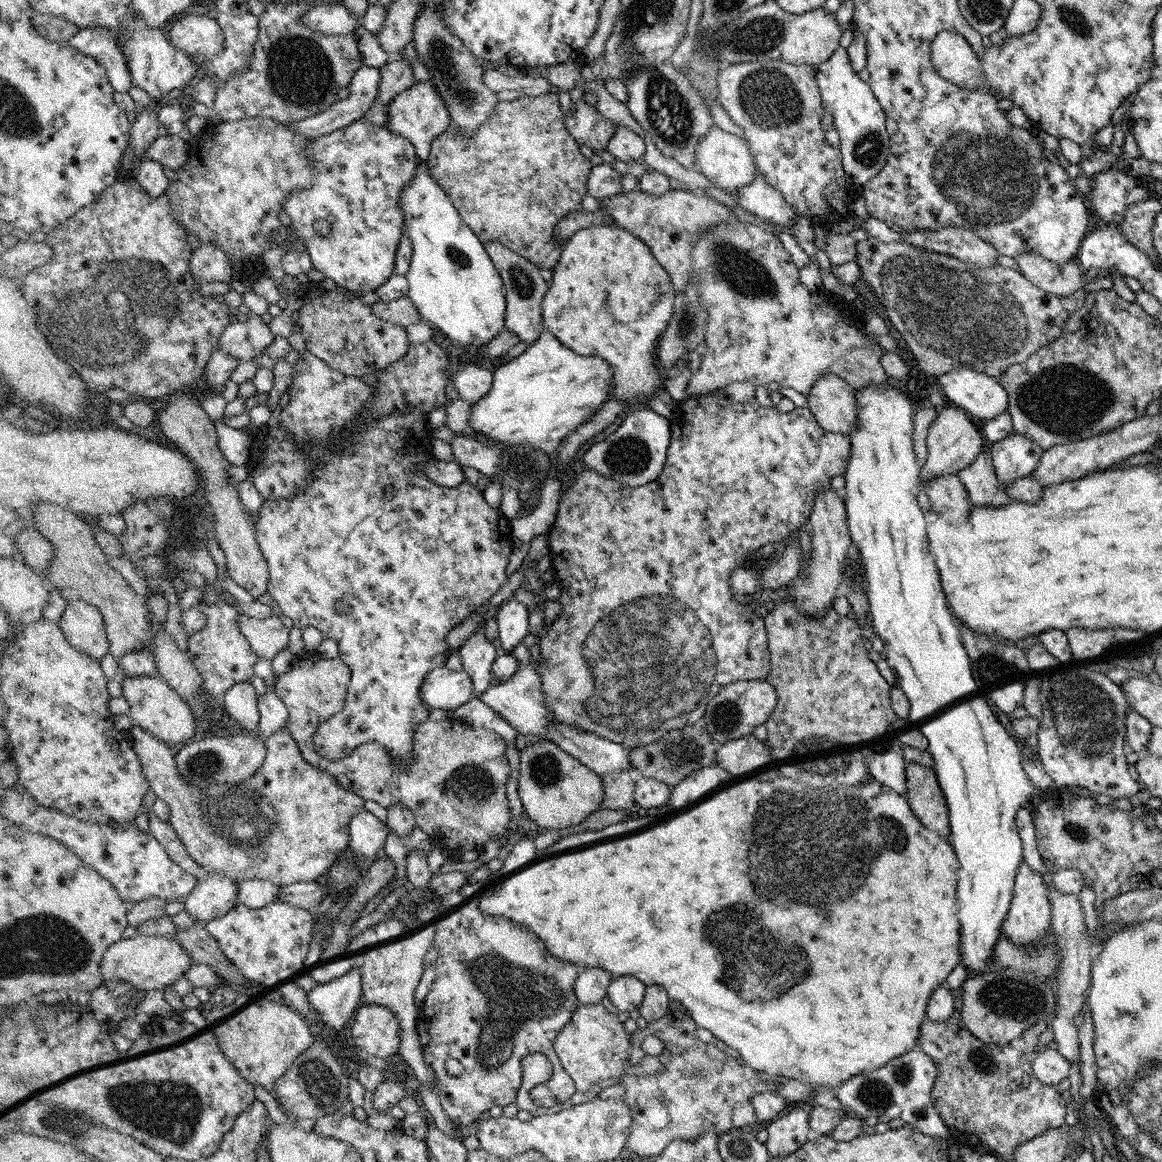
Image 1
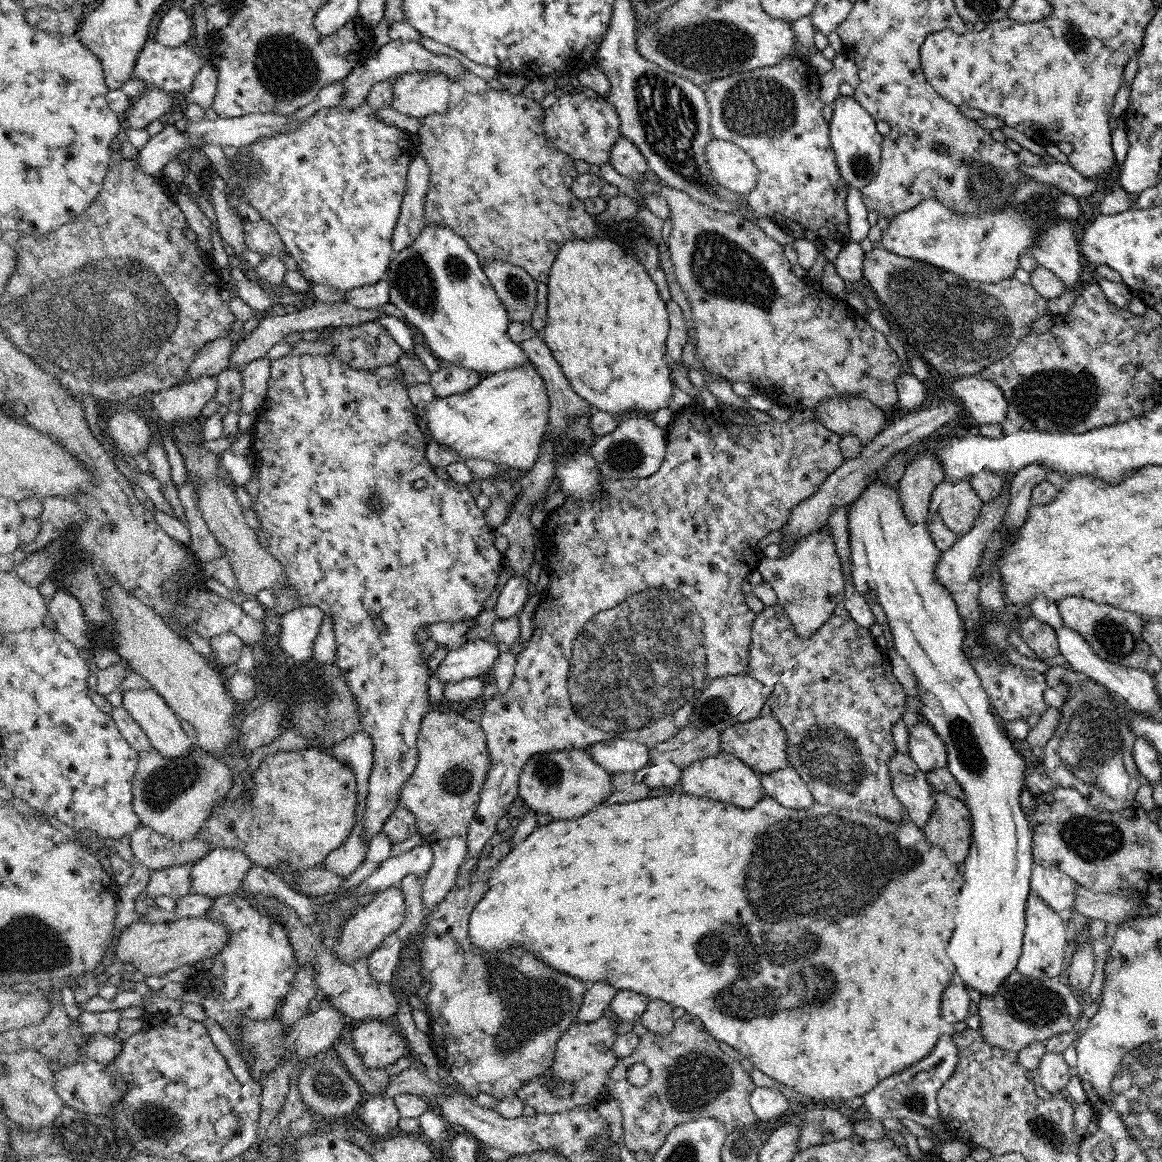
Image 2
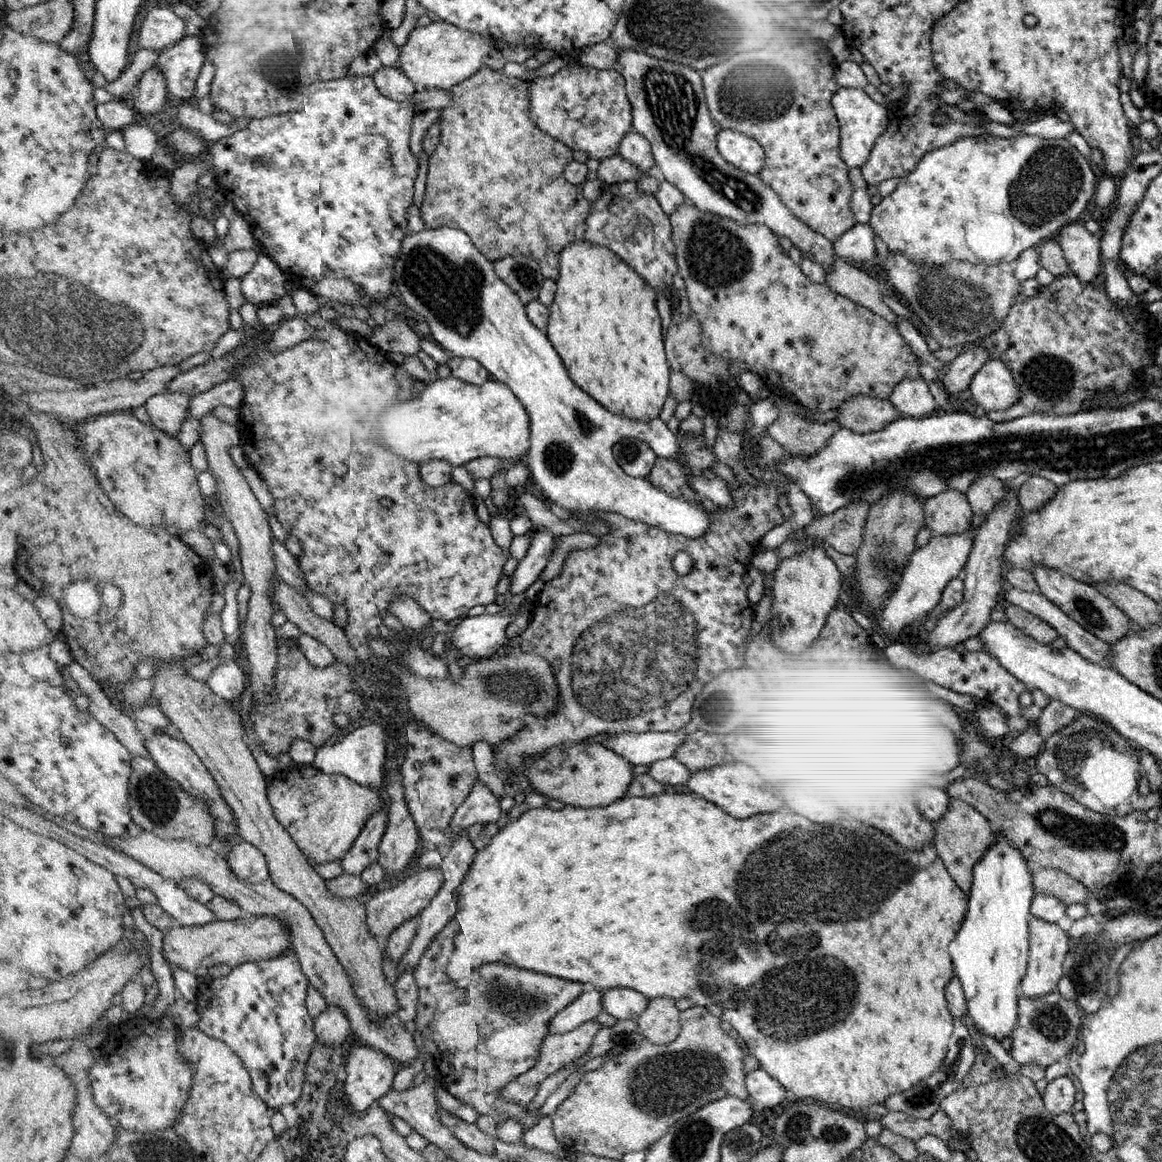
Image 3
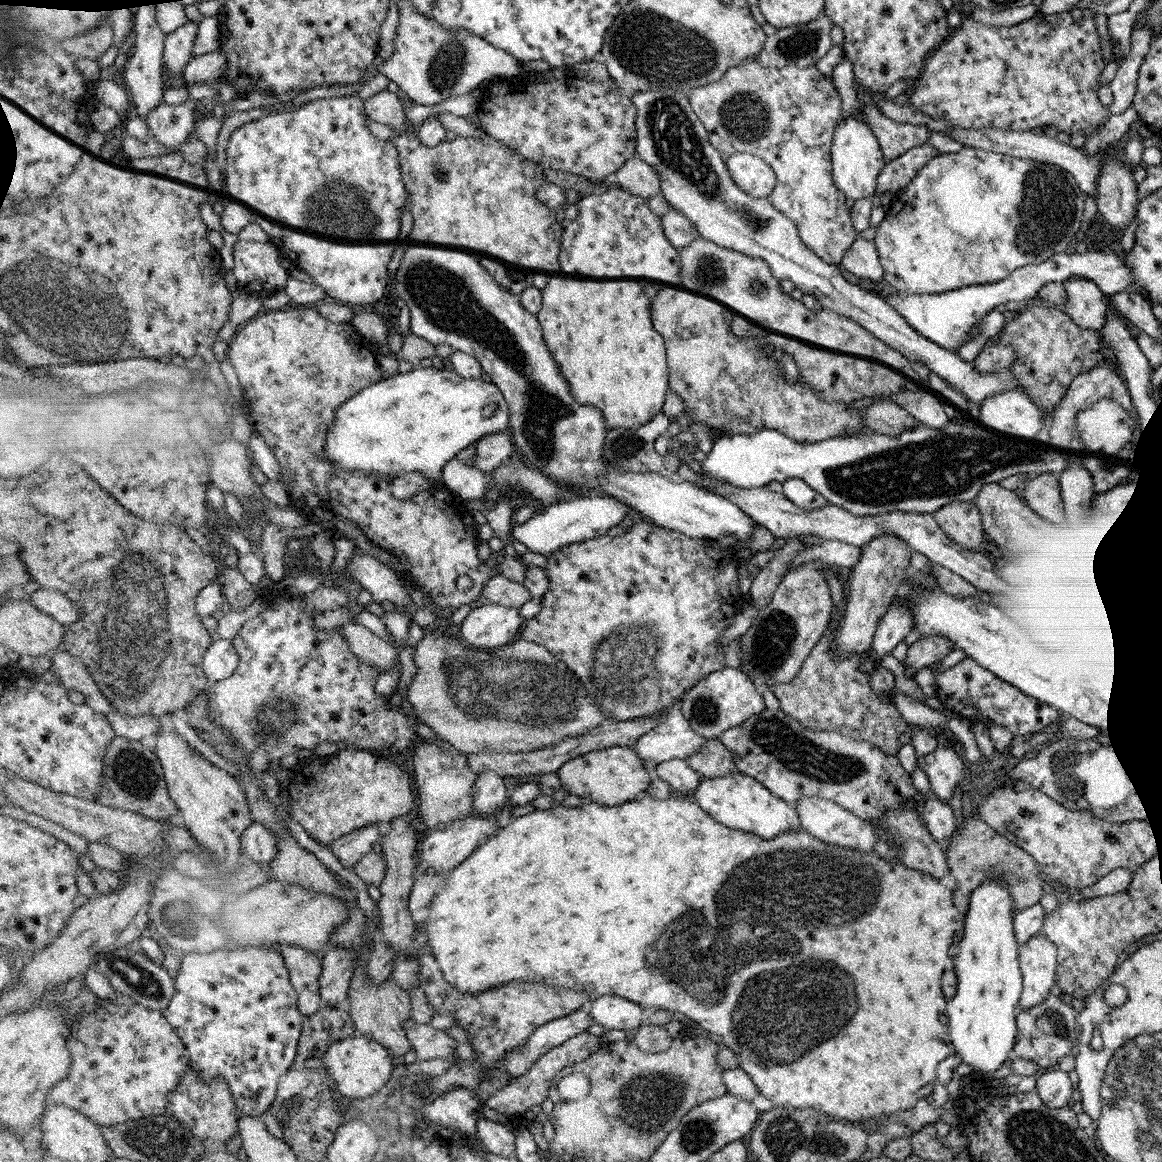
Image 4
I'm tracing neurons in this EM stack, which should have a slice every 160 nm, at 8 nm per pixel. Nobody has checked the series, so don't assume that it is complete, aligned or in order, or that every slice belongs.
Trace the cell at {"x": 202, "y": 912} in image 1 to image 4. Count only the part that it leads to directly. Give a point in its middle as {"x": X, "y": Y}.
{"x": 259, "y": 843}

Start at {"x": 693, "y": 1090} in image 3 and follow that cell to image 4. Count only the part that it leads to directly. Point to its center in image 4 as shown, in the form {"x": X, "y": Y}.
{"x": 636, "y": 1098}

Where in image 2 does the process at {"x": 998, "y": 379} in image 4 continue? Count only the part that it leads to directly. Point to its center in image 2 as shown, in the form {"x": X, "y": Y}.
{"x": 669, "y": 119}

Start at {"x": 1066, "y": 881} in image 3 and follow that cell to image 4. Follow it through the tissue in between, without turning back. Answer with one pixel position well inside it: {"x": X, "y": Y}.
{"x": 976, "y": 854}

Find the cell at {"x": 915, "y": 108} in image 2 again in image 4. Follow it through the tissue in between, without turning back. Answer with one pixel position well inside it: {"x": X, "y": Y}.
{"x": 890, "y": 24}

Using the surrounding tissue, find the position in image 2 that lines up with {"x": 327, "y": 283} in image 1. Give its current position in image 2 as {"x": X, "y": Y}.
{"x": 321, "y": 285}

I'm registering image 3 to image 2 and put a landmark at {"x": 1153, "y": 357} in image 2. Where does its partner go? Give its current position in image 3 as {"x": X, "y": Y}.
{"x": 1146, "y": 343}

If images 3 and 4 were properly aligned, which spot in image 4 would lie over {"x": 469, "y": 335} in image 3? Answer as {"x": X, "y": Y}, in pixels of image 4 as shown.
{"x": 461, "y": 328}

